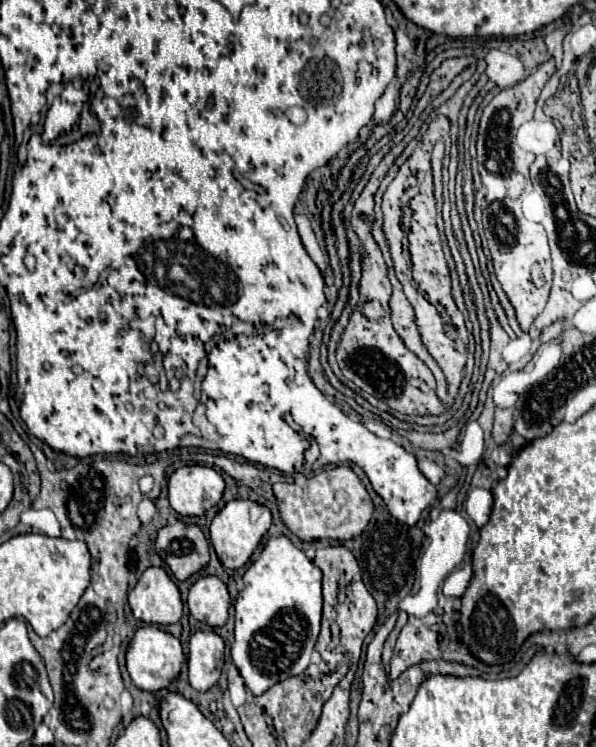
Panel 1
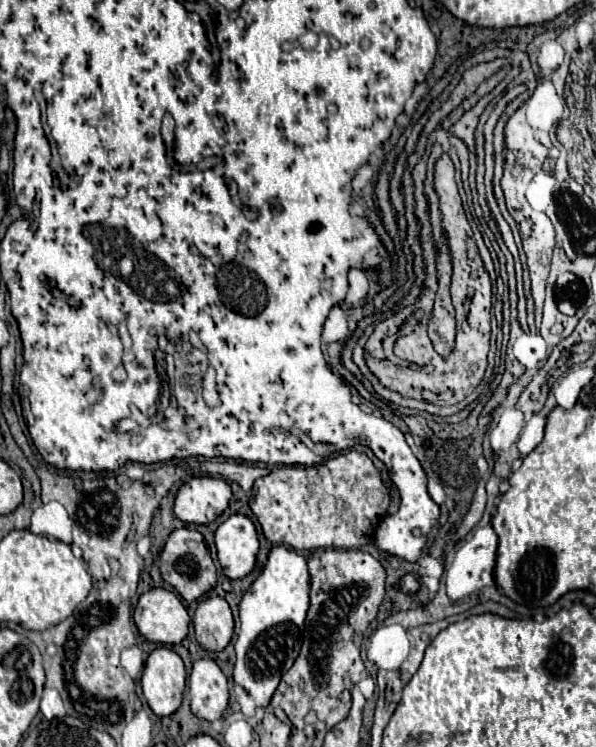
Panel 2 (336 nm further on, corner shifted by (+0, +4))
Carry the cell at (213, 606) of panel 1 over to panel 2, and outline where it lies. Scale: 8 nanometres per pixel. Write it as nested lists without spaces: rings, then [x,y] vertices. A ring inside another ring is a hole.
[[[211,596],[199,604],[193,614],[197,642],[209,650],[223,650],[233,636],[233,614],[225,598]]]

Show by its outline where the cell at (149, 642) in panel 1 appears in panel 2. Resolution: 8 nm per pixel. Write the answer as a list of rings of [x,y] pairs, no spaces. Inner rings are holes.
[[[161,646],[149,654],[141,676],[141,688],[155,716],[169,716],[179,708],[185,678],[185,664],[171,648]]]

